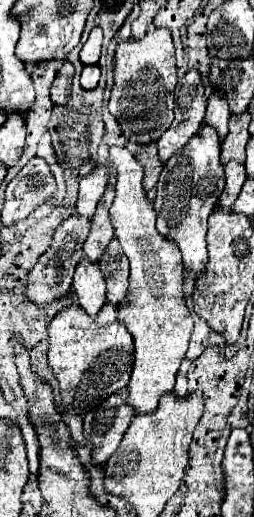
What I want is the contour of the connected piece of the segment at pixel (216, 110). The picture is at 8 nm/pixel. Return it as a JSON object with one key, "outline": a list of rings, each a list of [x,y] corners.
{"outline":[[[212,93],[208,99],[208,109],[206,109],[206,125],[214,125],[214,129],[218,131],[220,139],[226,137],[228,133],[228,119],[230,119],[230,107],[228,101],[220,95],[220,93]]]}

